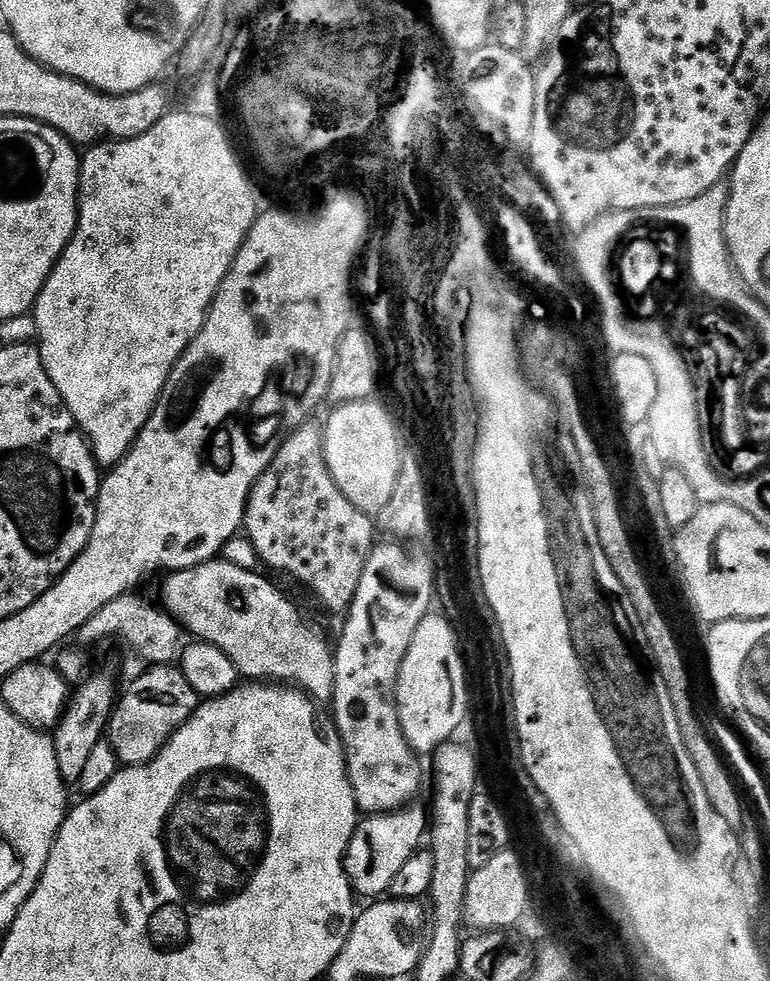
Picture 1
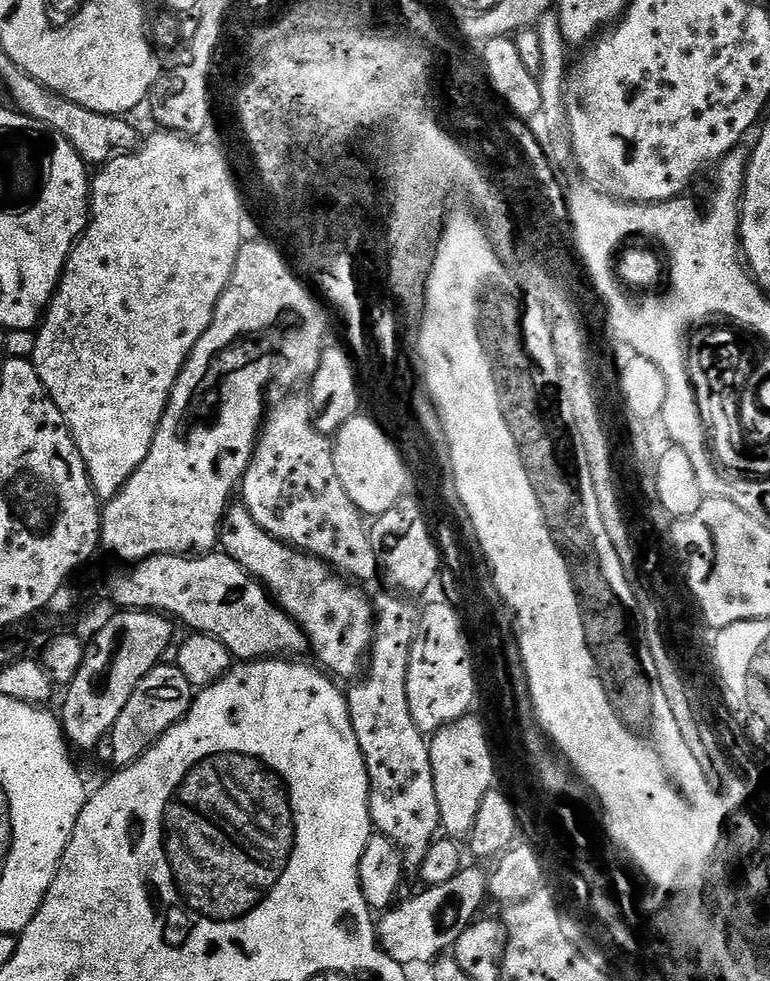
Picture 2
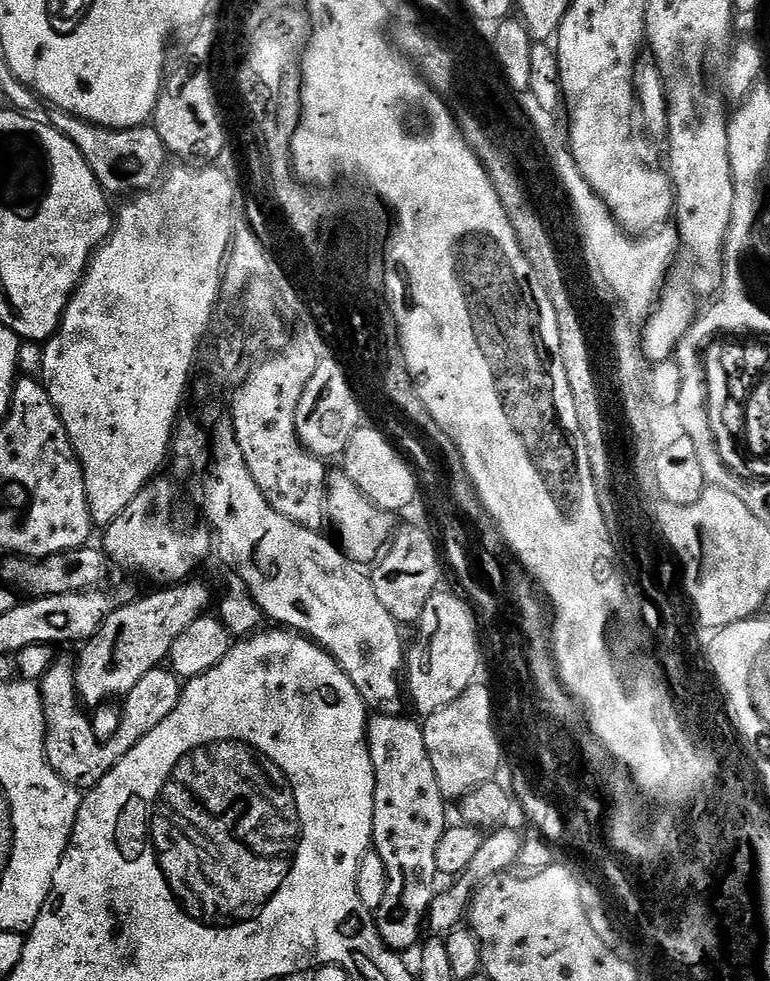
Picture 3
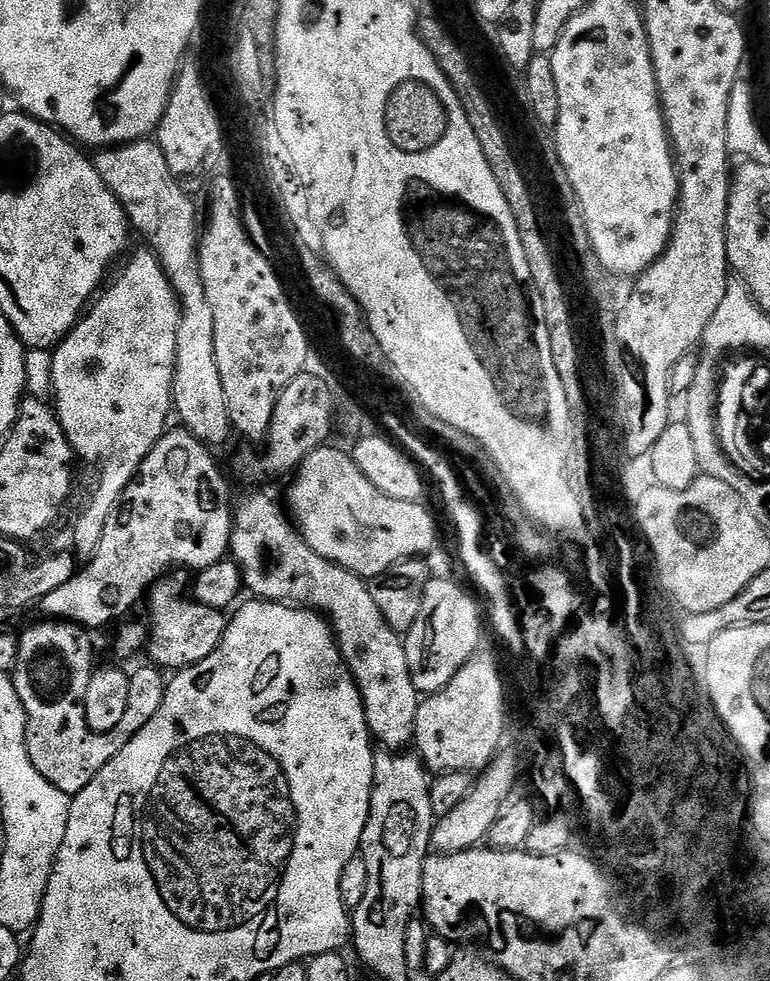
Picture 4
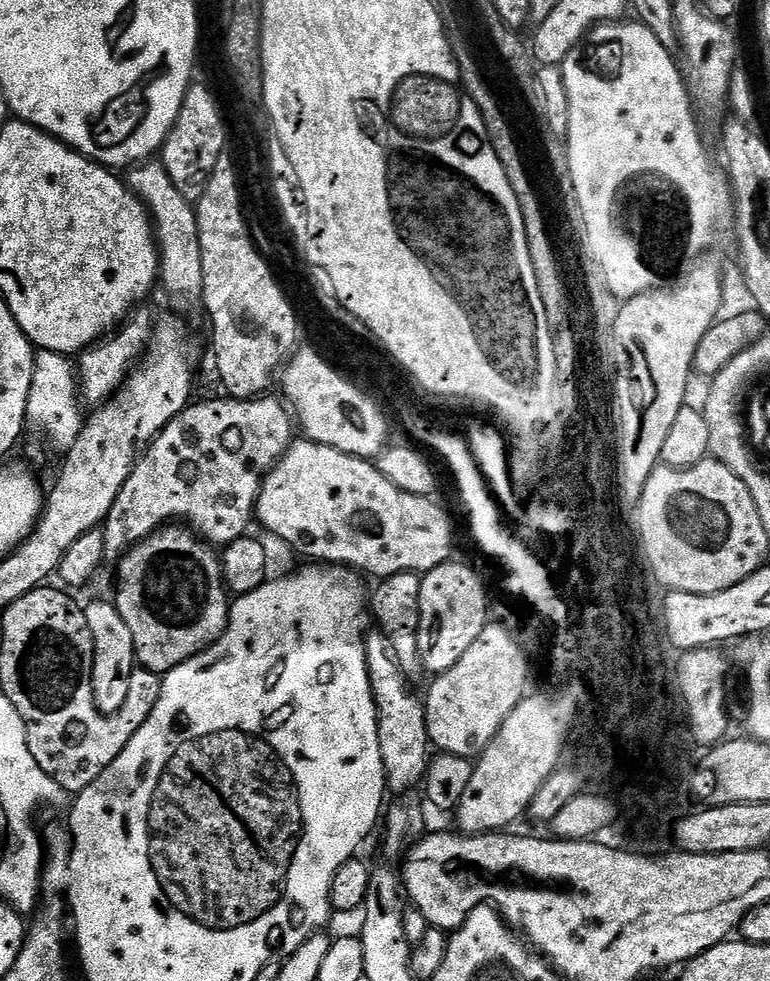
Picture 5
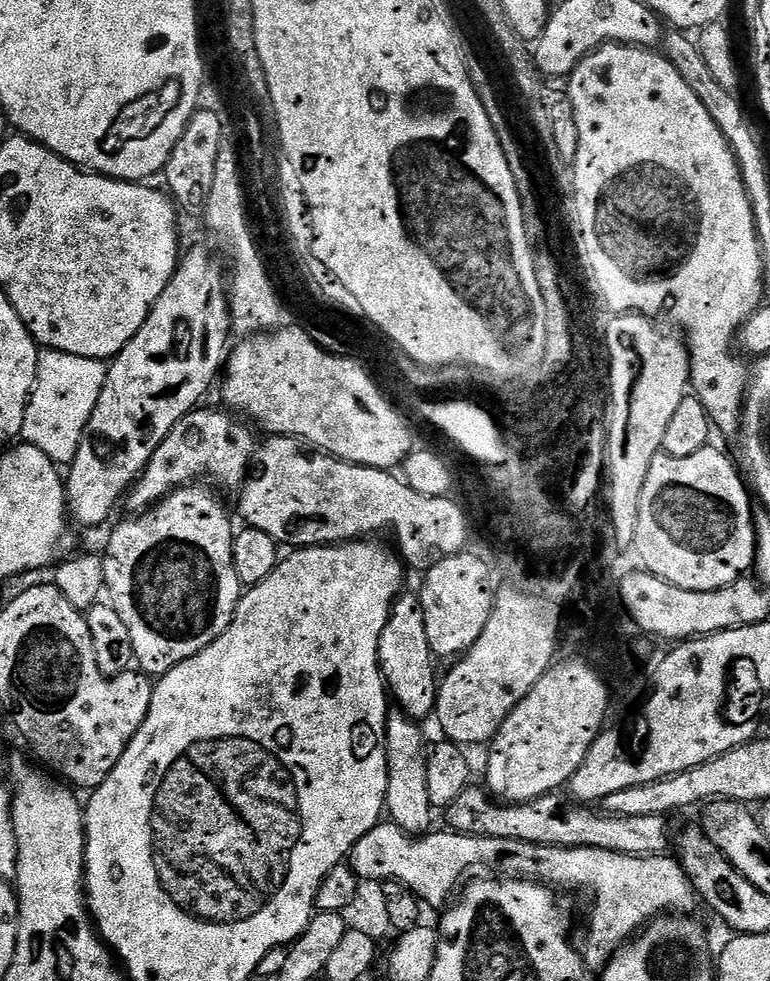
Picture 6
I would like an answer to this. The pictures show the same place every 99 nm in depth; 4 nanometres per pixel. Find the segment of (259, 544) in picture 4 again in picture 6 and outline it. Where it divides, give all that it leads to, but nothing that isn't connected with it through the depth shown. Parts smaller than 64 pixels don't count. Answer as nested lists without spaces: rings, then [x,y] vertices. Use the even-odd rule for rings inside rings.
[[[399,710],[389,711],[384,735],[386,750],[386,798],[384,807],[391,823],[397,824],[403,832],[424,834],[429,831],[428,819],[434,815],[430,794],[426,794],[426,744],[420,733],[421,725]]]

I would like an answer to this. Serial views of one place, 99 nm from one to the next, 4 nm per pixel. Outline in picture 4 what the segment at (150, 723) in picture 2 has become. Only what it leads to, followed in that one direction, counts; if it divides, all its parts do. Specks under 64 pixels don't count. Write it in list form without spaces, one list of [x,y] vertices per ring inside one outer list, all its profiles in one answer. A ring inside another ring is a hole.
[[[62,620],[39,621],[22,632],[19,656],[12,671],[13,684],[24,712],[28,715],[28,753],[42,778],[46,778],[58,790],[70,798],[81,792],[158,714],[164,698],[166,676],[159,667],[140,668],[131,673],[129,709],[122,722],[110,733],[94,733],[87,725],[84,699],[94,671],[92,665],[92,640],[89,629]]]

